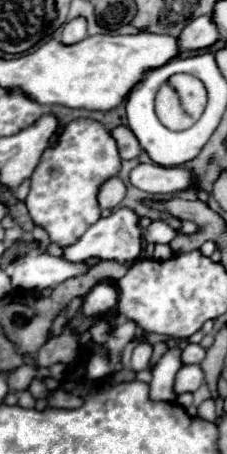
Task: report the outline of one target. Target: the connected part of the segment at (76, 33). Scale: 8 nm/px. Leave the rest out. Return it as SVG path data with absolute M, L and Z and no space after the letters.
M77 17L69 23L63 25L63 35L61 35L61 43L65 45L73 45L77 41L83 41L87 37L87 23L83 17Z

